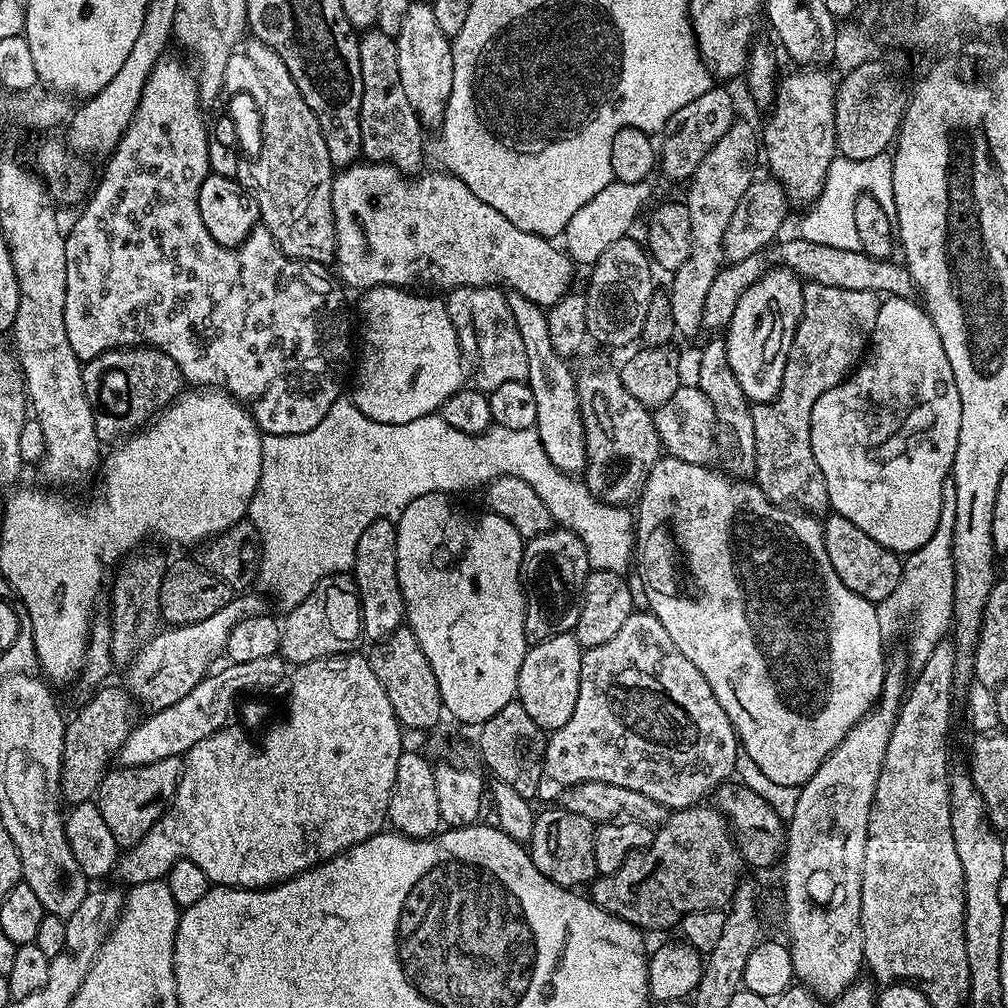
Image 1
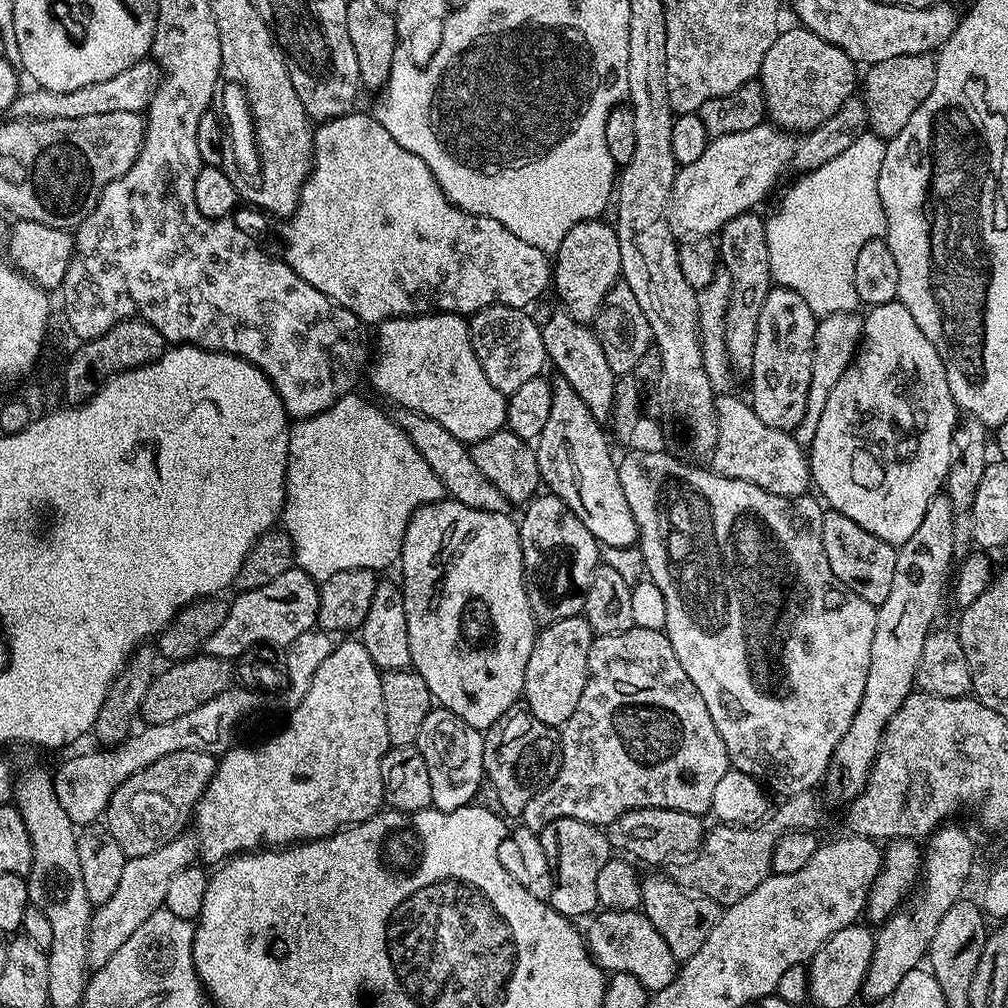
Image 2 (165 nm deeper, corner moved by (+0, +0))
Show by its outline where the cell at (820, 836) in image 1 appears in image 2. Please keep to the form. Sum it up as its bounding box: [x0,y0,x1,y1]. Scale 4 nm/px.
[826,492,954,802]

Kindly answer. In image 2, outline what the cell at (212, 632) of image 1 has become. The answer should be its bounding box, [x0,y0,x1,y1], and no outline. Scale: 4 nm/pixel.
[203,567,320,661]

